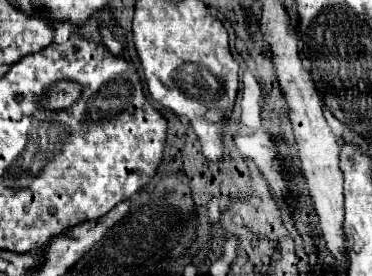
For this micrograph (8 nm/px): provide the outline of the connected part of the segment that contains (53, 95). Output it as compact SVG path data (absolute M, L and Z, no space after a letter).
M59 81L49 89L49 95L45 99L49 109L69 109L81 95L81 87L71 81Z

